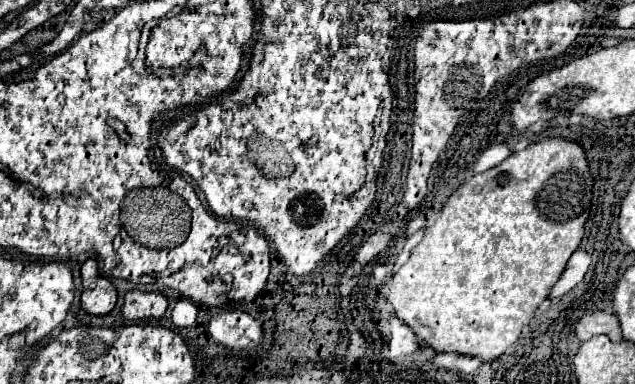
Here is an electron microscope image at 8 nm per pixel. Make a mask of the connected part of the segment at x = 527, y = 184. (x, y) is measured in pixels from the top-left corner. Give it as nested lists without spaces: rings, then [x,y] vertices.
[[[562,138],[530,144],[496,168],[464,182],[444,204],[442,216],[424,230],[424,238],[408,262],[392,276],[386,300],[394,306],[396,318],[412,328],[420,346],[430,346],[438,354],[456,352],[484,362],[502,356],[518,340],[538,304],[548,298],[568,258],[578,248],[590,210],[592,182],[582,146]]]

